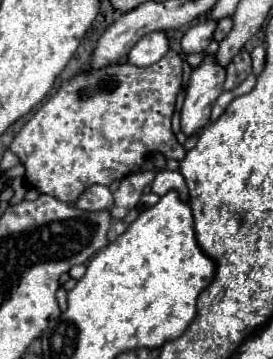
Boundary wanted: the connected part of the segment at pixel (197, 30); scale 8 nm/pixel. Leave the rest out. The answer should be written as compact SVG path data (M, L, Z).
M207 19L207 21L201 21L197 25L193 25L185 35L183 35L183 51L185 53L203 53L209 45L209 41L213 39L213 33L215 33L215 27L217 27L217 21L215 19Z

